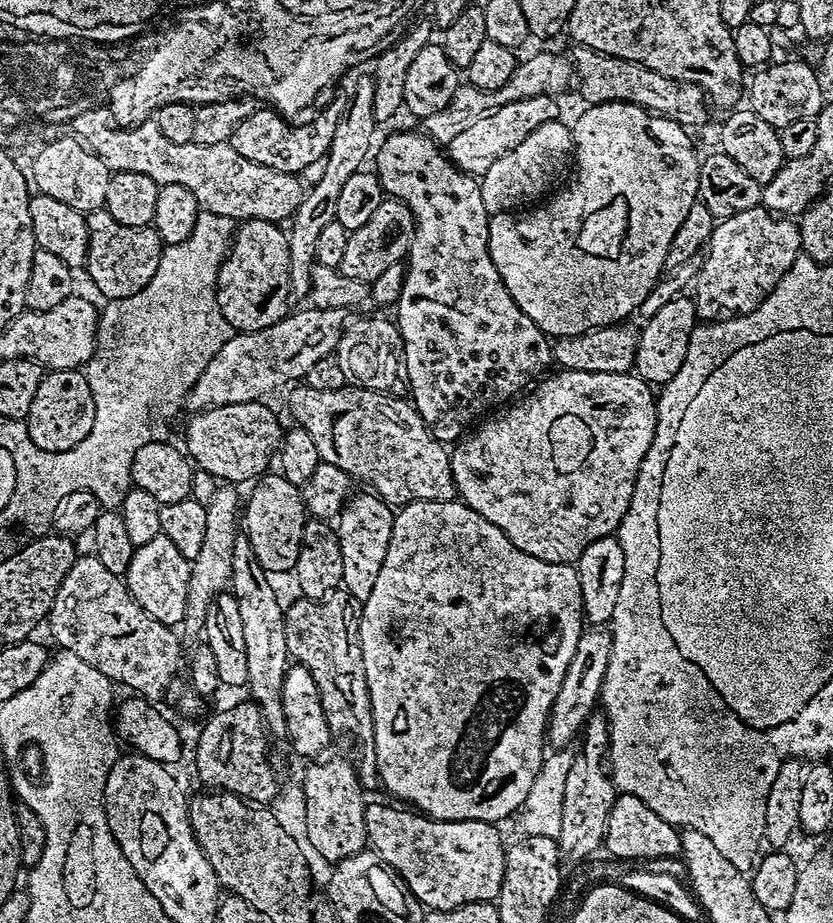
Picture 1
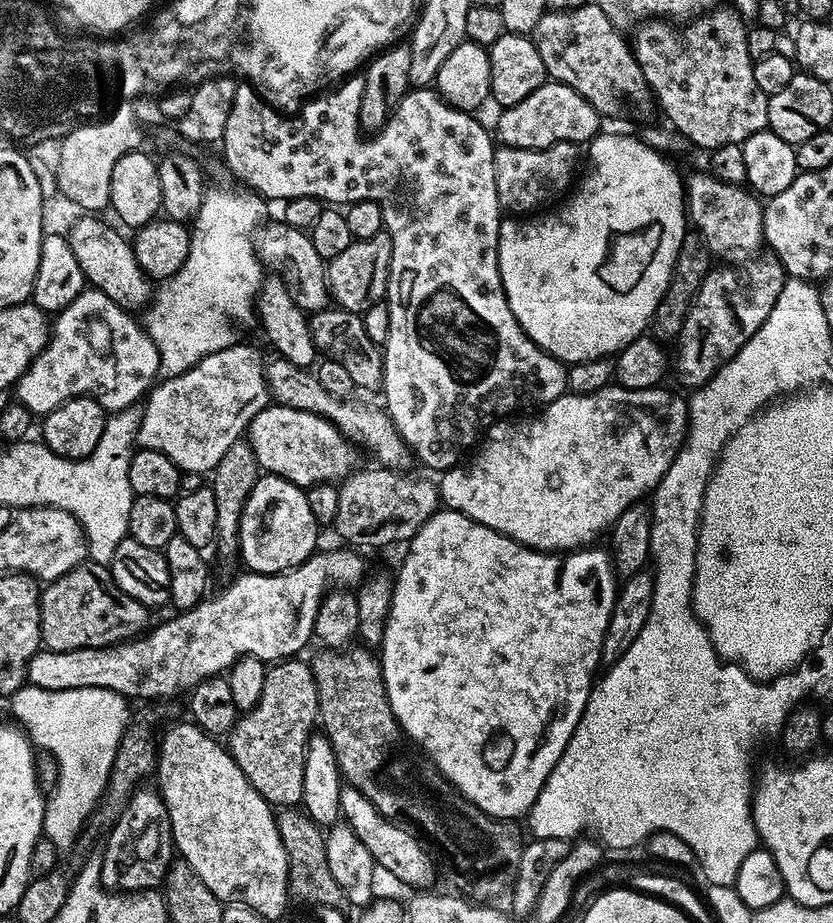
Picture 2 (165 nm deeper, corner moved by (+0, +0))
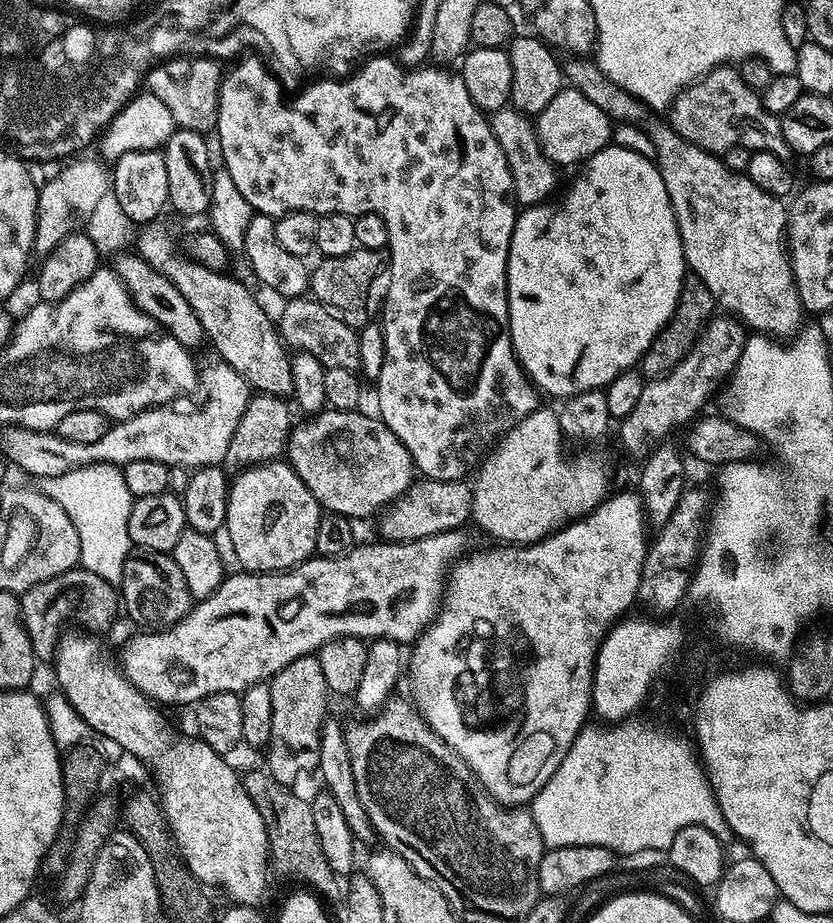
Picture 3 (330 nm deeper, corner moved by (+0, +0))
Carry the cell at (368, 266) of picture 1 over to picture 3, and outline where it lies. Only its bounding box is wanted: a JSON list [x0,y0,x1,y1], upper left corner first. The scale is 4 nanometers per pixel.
[310,248,390,330]

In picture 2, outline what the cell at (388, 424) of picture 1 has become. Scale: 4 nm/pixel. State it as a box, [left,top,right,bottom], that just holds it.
[266,358,414,470]

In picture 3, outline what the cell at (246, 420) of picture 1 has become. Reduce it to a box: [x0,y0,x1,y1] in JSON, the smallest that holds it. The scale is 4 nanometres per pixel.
[290,410,414,518]

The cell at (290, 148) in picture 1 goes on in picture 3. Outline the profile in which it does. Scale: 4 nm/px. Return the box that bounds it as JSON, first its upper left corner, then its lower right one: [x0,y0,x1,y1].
[214,54,538,481]

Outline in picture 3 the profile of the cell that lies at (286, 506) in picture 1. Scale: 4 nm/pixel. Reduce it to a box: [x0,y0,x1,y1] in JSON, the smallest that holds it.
[224,463,322,574]

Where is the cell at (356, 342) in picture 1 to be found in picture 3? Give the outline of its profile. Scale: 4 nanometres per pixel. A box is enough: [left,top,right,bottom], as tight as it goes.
[278,298,360,372]

